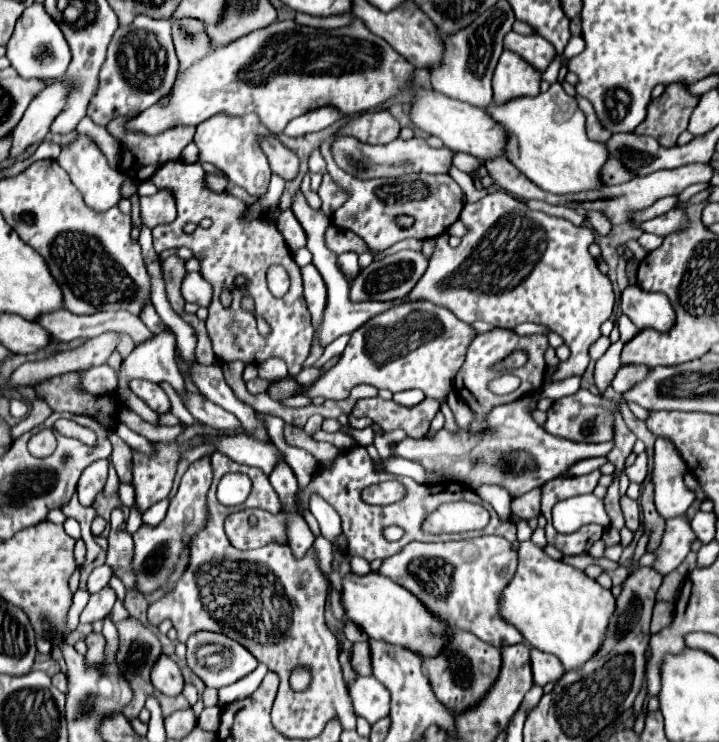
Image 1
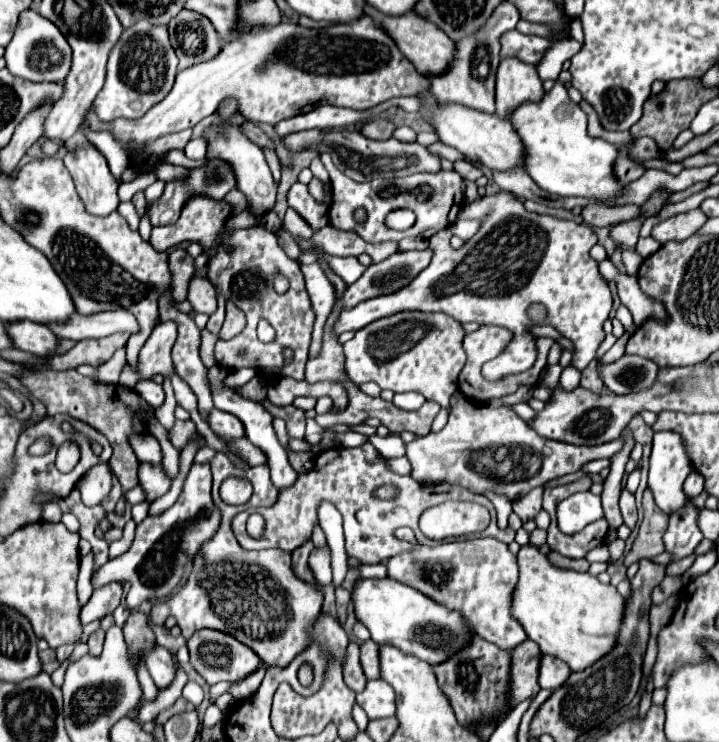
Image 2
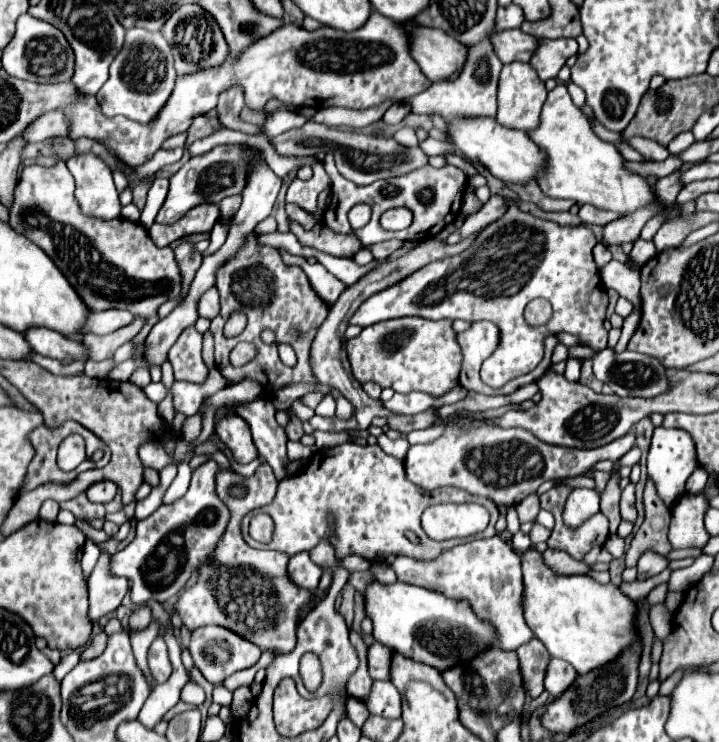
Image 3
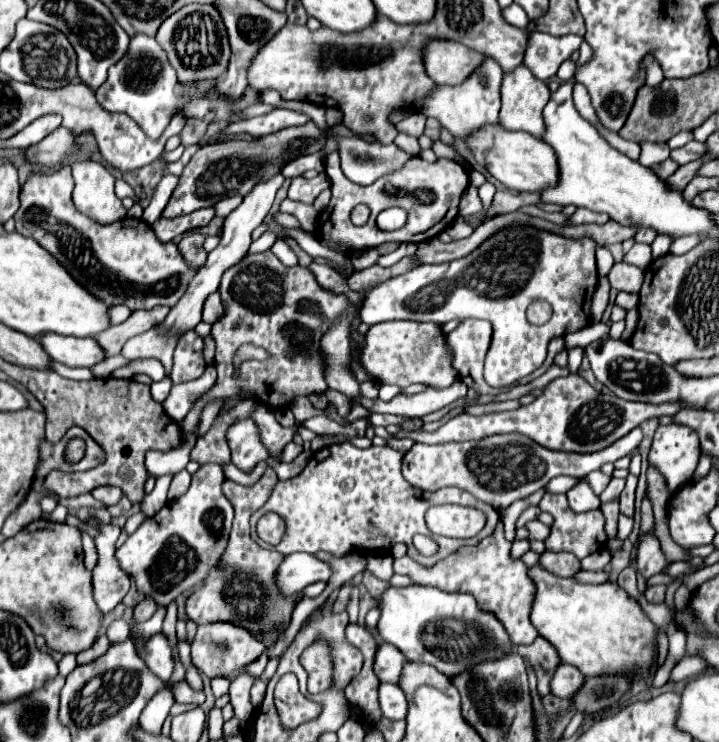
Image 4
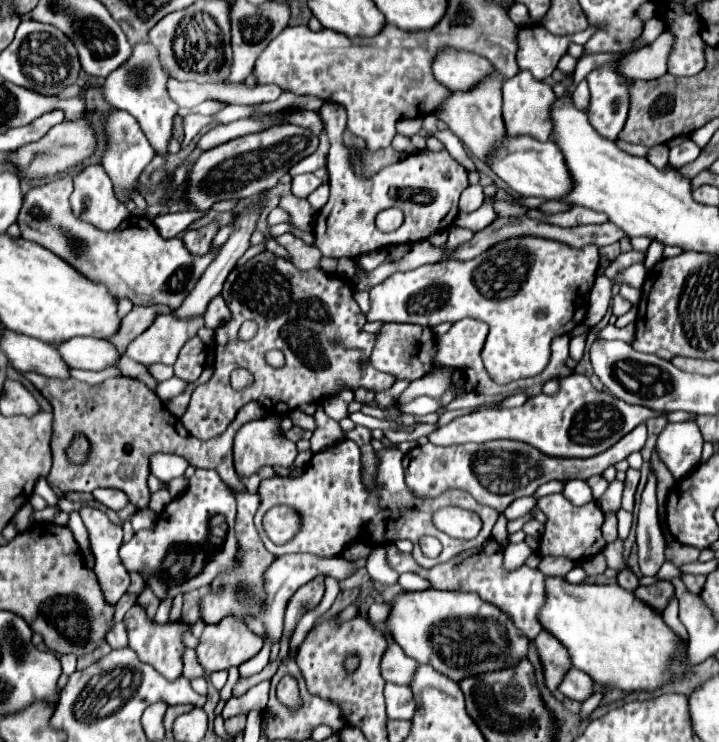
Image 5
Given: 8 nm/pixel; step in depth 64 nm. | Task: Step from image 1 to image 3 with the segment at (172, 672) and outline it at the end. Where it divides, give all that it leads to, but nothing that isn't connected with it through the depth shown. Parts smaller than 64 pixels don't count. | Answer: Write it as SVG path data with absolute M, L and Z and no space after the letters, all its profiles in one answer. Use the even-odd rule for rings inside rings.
M156 638L148 650L148 666L152 672L152 678L156 680L156 684L166 682L172 674L172 666L168 660L168 648L164 644L162 638Z

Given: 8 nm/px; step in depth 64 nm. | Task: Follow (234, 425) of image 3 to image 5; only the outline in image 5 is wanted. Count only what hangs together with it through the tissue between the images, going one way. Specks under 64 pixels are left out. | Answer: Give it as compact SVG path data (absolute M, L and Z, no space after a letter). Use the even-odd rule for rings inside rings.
M268 414L266 418L260 420L252 420L248 424L244 424L236 438L234 438L234 468L238 476L252 476L256 474L260 468L264 466L282 466L282 468L290 468L298 456L298 448L292 440L288 440L286 436L282 436L282 426L280 426L280 418Z

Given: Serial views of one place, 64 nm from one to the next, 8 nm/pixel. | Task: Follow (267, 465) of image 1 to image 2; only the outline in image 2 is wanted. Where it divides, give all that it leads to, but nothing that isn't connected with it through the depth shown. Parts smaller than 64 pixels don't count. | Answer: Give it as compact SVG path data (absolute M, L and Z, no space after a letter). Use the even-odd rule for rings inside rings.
M244 438L244 440L236 440L234 444L230 444L230 450L232 450L236 456L240 456L242 460L246 460L250 466L266 464L266 456L264 456L264 452L260 452L256 446L252 446L248 438Z

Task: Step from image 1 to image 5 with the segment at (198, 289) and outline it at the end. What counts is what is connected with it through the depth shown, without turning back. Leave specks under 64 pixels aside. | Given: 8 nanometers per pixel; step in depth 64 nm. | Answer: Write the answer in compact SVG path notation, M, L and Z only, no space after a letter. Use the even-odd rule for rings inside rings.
M216 296L210 304L208 310L204 312L204 320L206 320L206 328L216 330L220 328L220 324L226 324L232 318L232 312L228 312L228 306L224 302L222 296Z

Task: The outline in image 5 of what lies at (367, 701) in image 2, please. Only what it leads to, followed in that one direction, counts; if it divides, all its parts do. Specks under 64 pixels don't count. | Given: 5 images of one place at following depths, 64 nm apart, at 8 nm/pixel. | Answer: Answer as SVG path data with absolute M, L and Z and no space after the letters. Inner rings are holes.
M386 684L384 698L386 698L388 718L392 718L392 720L394 718L412 720L412 712L416 712L416 698L412 696L412 690L408 686Z

